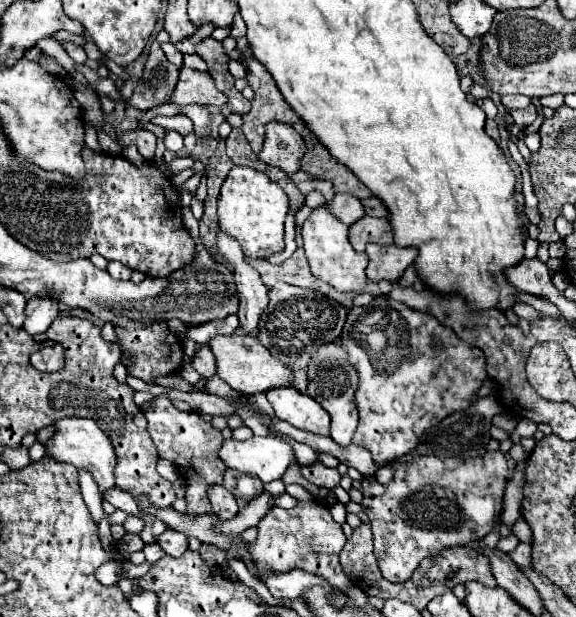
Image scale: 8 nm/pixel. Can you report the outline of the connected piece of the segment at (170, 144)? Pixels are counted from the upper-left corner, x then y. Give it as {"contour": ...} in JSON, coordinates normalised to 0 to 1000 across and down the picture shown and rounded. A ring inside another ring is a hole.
{"contour":[[[288,211],[285,233],[288,241],[307,246],[318,240],[318,220],[300,211]]]}

